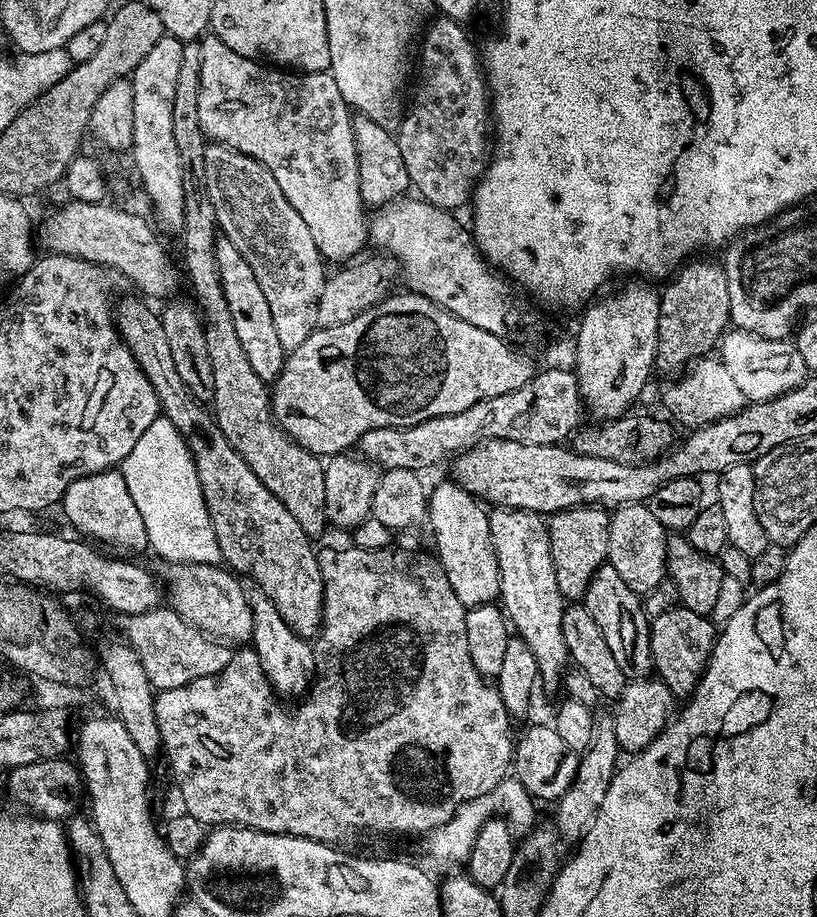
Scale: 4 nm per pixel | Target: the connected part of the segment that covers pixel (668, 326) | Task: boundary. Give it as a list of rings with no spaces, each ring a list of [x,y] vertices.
[[[700,258],[689,259],[660,292],[656,368],[672,372],[668,374],[679,373],[692,361],[709,355],[719,345],[730,324],[730,289],[726,286],[723,267],[712,260],[696,259]]]

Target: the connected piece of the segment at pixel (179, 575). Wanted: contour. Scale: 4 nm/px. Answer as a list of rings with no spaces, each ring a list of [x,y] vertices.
[[[161,563],[158,576],[166,589],[167,603],[187,624],[221,642],[248,642],[252,638],[252,606],[237,577],[214,564]]]

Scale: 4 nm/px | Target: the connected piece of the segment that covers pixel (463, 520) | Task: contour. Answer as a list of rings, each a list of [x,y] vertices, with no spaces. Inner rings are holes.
[[[449,482],[440,484],[436,489],[427,493],[428,510],[426,513],[427,527],[432,527],[432,540],[436,543],[435,555],[446,570],[446,578],[450,578],[450,586],[454,586],[454,594],[458,594],[458,602],[462,602],[465,609],[479,604],[493,603],[500,595],[500,571],[498,558],[494,550],[494,542],[490,534],[488,521],[489,509],[476,497],[471,496],[461,484]]]

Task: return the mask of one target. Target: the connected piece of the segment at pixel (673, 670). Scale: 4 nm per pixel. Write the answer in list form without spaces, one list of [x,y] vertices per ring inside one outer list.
[[[679,606],[651,617],[650,646],[652,647],[652,666],[655,675],[677,698],[687,698],[698,686],[712,647],[716,645],[717,625],[709,617],[694,614],[694,610]]]

